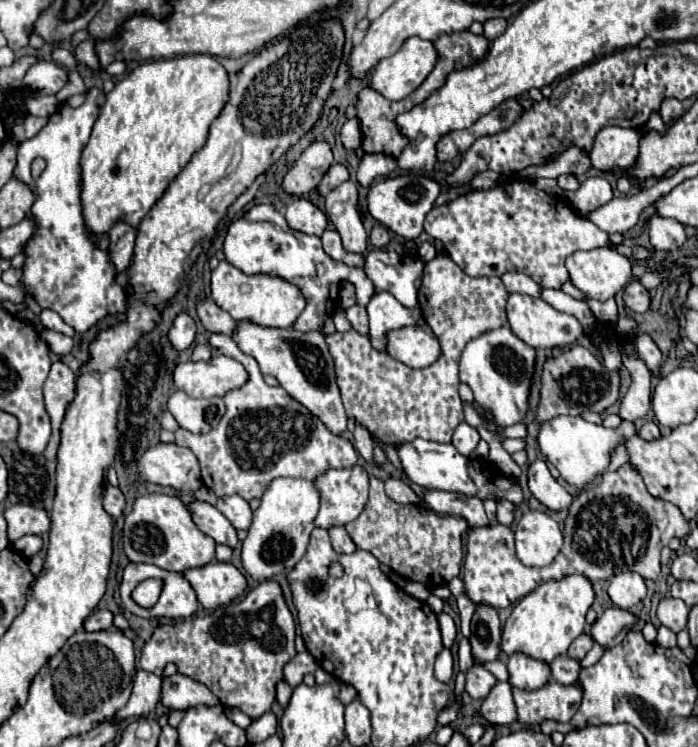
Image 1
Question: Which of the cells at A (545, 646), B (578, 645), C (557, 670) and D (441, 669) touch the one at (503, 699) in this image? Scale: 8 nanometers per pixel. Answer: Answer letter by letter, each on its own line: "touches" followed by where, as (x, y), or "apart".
A: apart
B: apart
C: apart
D: apart

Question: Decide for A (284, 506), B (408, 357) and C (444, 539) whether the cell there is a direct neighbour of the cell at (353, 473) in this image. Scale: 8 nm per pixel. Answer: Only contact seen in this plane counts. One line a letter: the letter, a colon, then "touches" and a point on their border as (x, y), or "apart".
A: touches (320, 502)
B: apart
C: touches (364, 504)

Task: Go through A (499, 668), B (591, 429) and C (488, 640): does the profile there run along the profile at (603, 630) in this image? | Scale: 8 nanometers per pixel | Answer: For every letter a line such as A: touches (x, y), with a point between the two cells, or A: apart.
A: apart
B: apart
C: apart

